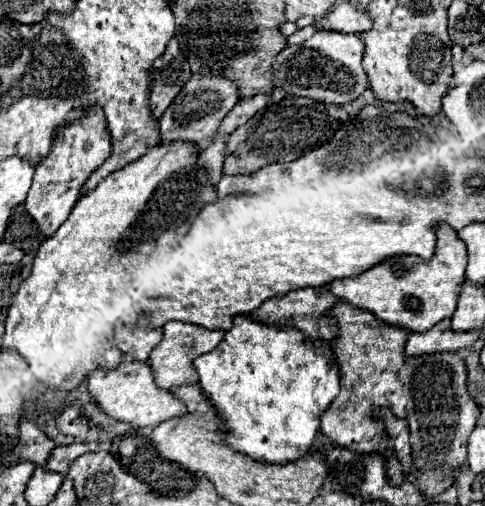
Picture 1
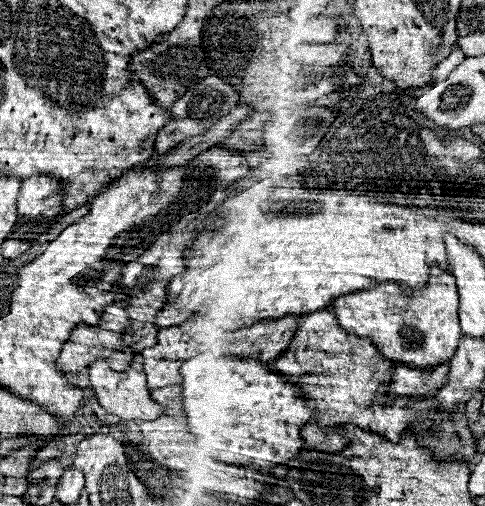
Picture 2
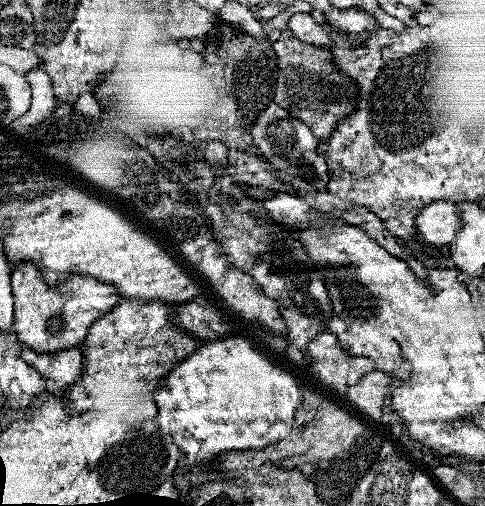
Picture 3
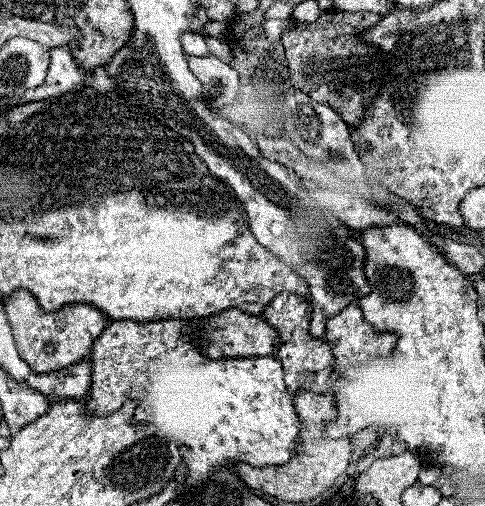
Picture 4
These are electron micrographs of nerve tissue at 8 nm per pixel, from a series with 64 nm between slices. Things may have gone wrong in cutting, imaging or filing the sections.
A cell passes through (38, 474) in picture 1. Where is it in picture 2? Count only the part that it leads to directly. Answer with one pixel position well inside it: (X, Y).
(68, 489)

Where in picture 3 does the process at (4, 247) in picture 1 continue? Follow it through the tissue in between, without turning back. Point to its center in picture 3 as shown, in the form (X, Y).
(446, 280)

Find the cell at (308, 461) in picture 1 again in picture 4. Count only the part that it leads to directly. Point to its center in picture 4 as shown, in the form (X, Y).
(318, 463)

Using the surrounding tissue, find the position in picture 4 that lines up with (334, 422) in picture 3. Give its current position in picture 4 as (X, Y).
(307, 466)

